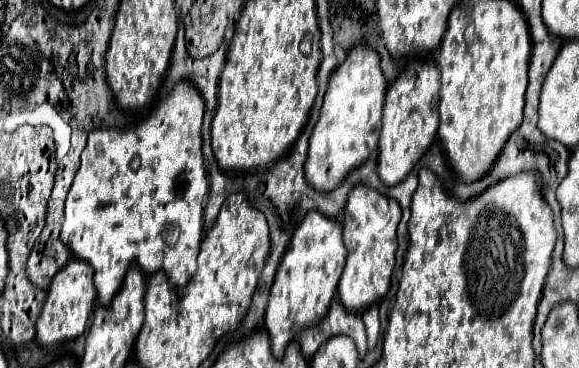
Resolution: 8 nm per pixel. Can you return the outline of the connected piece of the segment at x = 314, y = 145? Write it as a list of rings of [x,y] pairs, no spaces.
[[[354,45],[344,63],[334,69],[324,95],[320,119],[310,135],[308,159],[304,165],[306,181],[316,191],[330,191],[340,183],[344,173],[362,165],[376,149],[380,137],[380,119],[388,83],[380,69],[380,55],[370,45]]]

